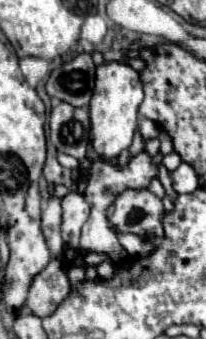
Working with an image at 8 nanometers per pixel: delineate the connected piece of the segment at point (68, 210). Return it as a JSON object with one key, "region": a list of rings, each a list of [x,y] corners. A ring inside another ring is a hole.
{"region":[[[75,191],[65,195],[61,205],[63,205],[63,225],[61,225],[63,241],[69,247],[77,247],[81,229],[89,217],[89,205],[83,199],[83,195],[79,195]]]}

